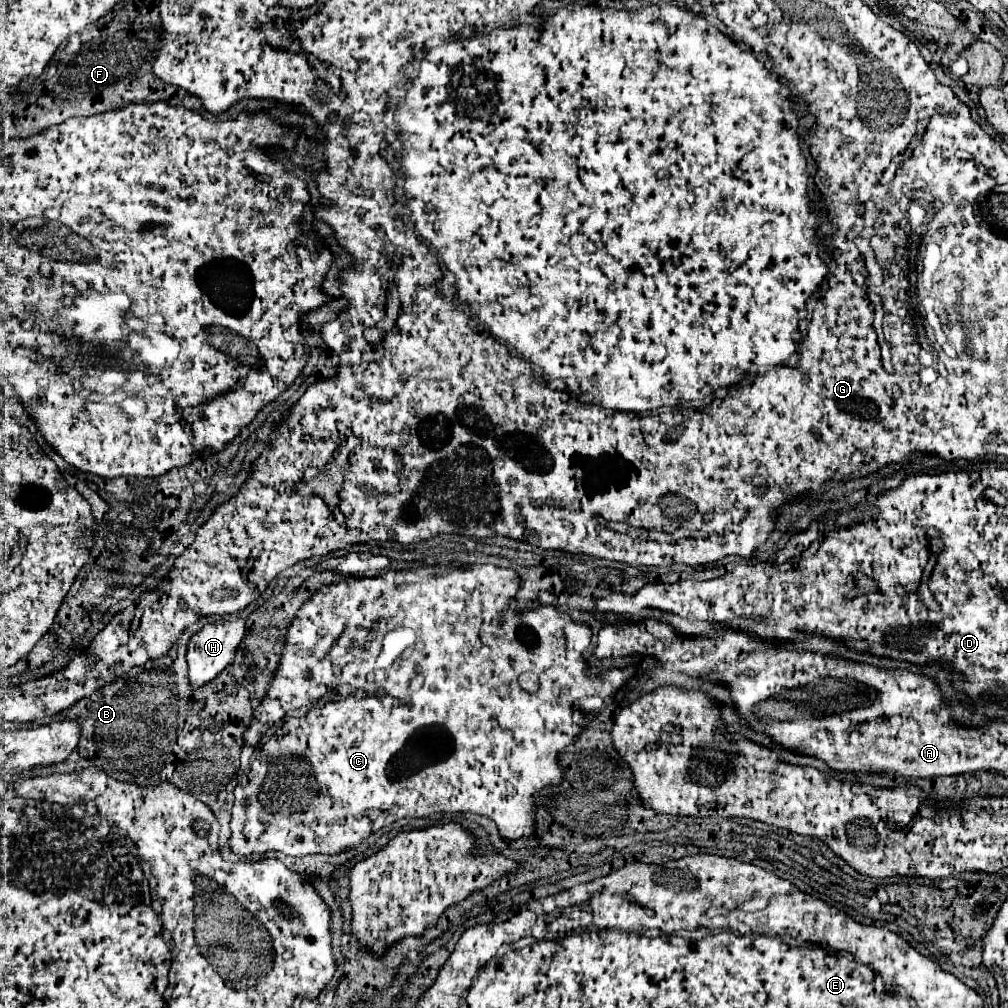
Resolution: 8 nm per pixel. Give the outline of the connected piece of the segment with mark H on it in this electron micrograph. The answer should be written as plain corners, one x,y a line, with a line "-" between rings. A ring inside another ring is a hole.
216,621
204,625
188,641
188,677
194,687
212,681
234,661
236,647
244,639
246,621

